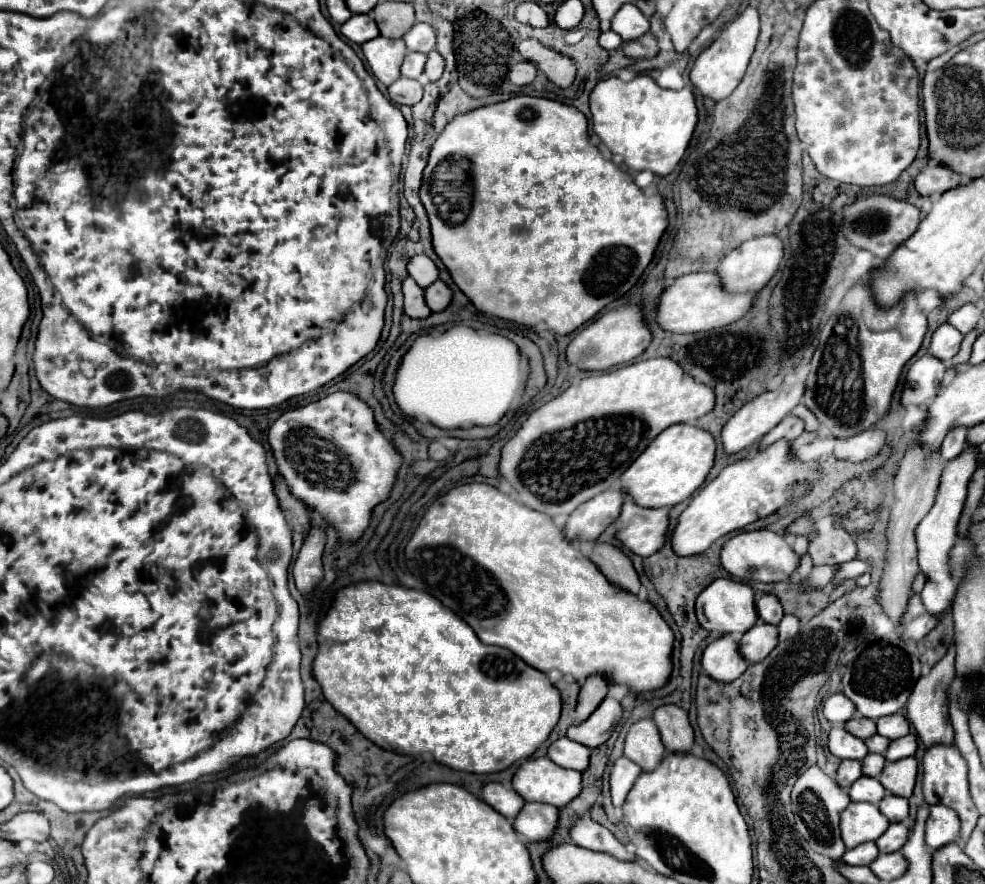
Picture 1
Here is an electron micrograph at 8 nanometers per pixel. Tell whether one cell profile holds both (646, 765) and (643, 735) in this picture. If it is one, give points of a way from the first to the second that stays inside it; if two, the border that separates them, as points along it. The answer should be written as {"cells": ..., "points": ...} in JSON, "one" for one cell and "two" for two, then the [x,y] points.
{"cells":"one","points":[[646,750]]}

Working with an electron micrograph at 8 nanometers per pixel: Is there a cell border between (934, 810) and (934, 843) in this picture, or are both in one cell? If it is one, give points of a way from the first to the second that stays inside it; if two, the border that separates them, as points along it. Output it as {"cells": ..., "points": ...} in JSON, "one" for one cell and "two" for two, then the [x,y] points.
{"cells":"one","points":[[952,821]]}

